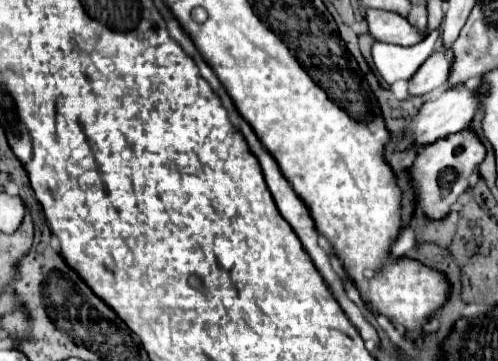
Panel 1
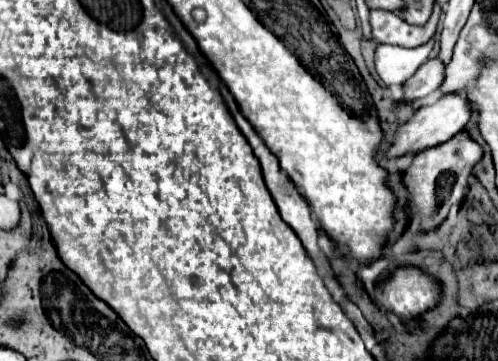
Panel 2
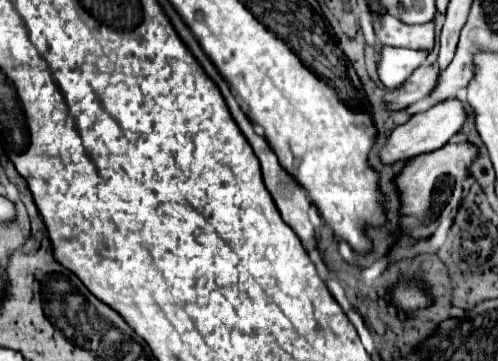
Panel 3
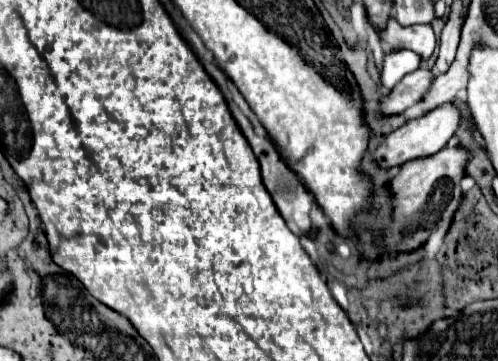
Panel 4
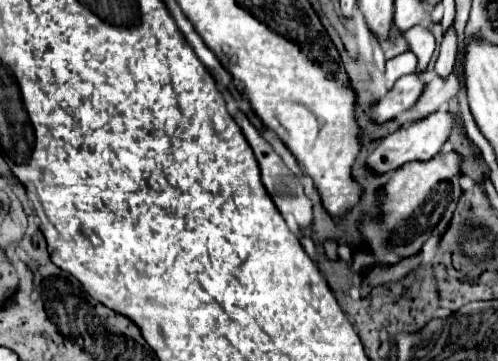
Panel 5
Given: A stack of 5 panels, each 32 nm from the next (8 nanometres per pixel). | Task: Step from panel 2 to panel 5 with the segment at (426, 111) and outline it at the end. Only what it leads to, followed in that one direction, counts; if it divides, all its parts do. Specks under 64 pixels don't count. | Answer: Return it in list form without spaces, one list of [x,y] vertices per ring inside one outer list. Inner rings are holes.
[[[450,110],[446,112],[432,112],[422,120],[410,122],[402,128],[398,128],[396,132],[392,132],[390,136],[386,136],[378,148],[368,156],[368,166],[376,172],[390,172],[394,168],[400,168],[406,162],[412,160],[430,160],[432,156],[436,156],[440,152],[440,146],[444,146],[444,142],[450,138],[452,128],[456,124],[456,114],[452,114]]]

